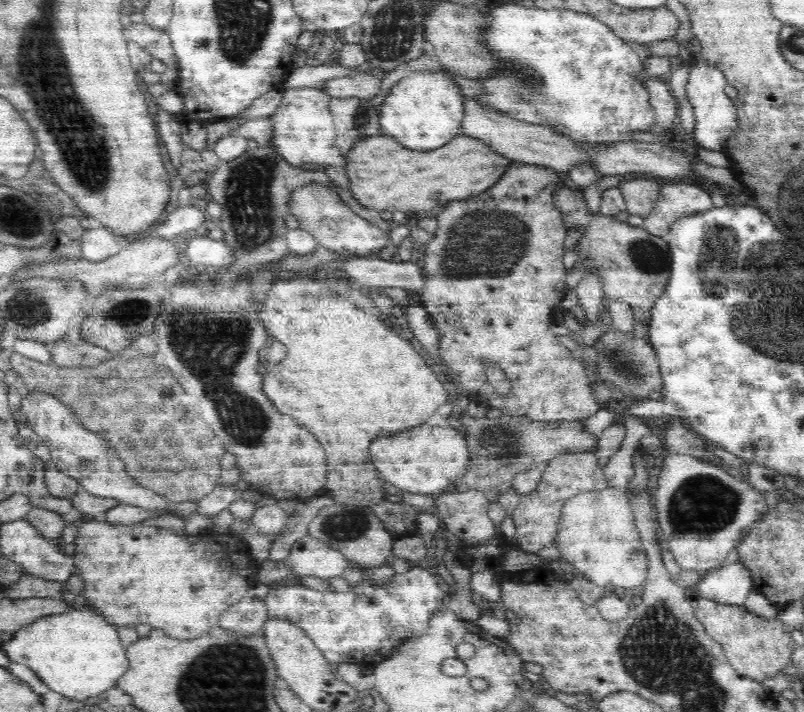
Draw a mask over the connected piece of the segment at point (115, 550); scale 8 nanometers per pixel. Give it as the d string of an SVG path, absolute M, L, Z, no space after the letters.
M86 518L79 524L74 566L84 579L84 598L87 607L104 617L106 622L118 627L148 624L163 630L168 636L180 640L194 639L217 625L221 614L229 606L240 602L250 586L257 583L259 565L244 554L244 546L229 530L213 529L203 534L199 541L189 543L188 535L180 536L172 529L134 524L108 524Z

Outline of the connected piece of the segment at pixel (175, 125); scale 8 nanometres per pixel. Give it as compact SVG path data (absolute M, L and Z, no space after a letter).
M158 108L157 112L155 122L157 123L160 143L167 148L172 164L178 167L181 164L180 157L184 146L180 136L181 120L176 113L161 110L161 108Z

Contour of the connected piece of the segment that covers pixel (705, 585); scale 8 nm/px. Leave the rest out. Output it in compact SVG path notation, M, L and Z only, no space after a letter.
M740 561L702 573L697 585L696 598L706 598L720 604L736 604L738 606L745 604L748 593L754 589L750 571Z

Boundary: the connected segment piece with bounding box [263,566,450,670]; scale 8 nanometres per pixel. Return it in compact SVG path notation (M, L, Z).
M411 566L408 572L396 573L386 584L374 585L367 575L363 578L363 583L348 592L320 592L300 584L273 586L263 601L266 603L269 617L288 619L298 625L315 642L316 648L320 649L332 666L353 662L365 670L371 670L382 661L390 660L392 652L402 642L424 636L432 612L438 608L440 610L446 608L449 595L450 591L442 584L439 577L427 569Z

